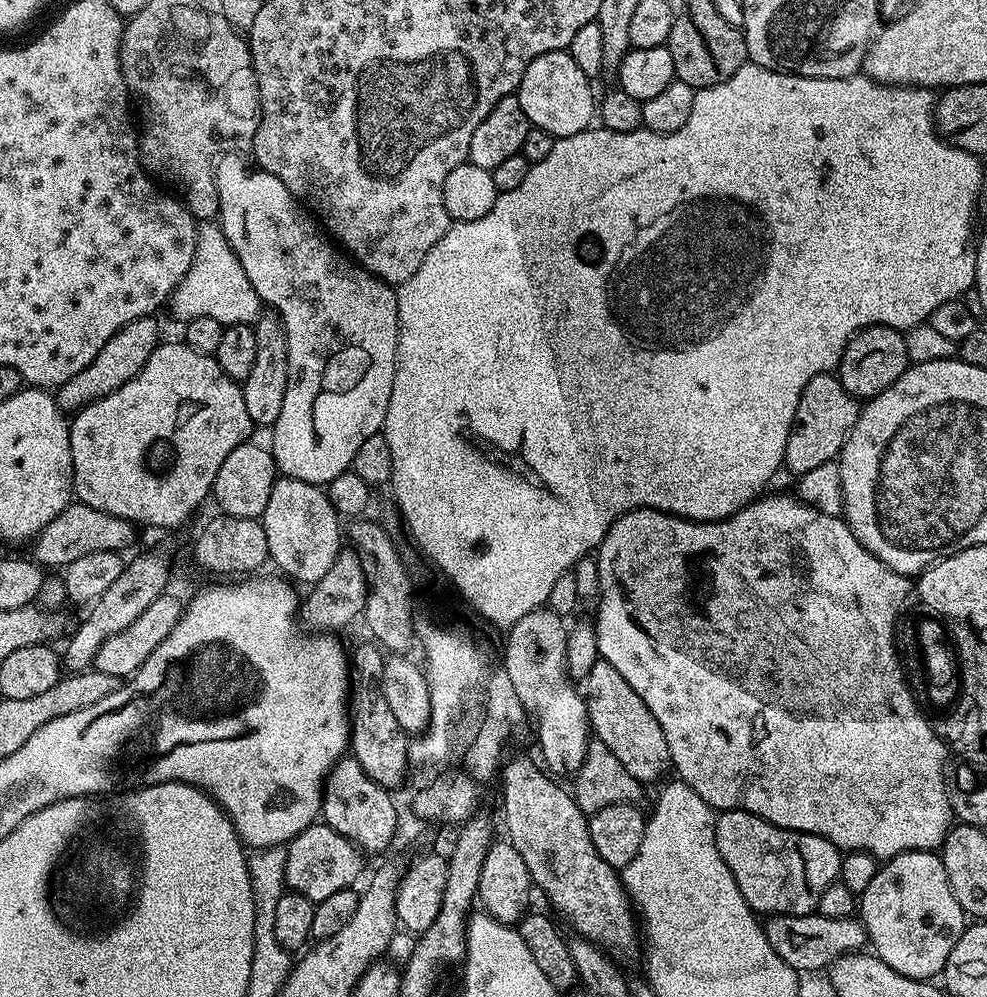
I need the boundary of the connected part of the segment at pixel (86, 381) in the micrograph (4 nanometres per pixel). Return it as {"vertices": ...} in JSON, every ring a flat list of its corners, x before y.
{"vertices":[[155,315,143,316,118,330,102,350,98,350,98,358,86,366,86,370,78,370,68,382,61,384,55,393,56,402,65,413,75,414,80,409,85,408,87,404,93,404,95,400,102,399,106,394,117,392,122,385,130,382,142,366,146,366,146,358,154,354,157,344,161,343,160,324,156,321]]}

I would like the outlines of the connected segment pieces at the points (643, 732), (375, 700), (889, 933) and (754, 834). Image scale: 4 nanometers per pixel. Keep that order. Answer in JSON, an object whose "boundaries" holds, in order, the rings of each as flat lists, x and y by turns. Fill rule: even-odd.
{"boundaries":[[[596,661,594,670,590,670,588,679,583,681,582,695,588,708,591,735,608,747,610,754,614,754,614,758,630,770,632,777,639,780,641,785,648,786,655,780,663,781,669,775,667,772,672,768,670,746,666,746,666,734,662,734,658,718,650,714,646,702,634,694,630,682,626,682,626,678,622,678,610,662]],[[369,642,360,644,350,652,350,668,356,672,356,680,362,687,351,693,350,696,350,752,356,761,366,770,374,782,378,782,384,788,396,790,396,787,404,780,404,775,410,769,408,758,408,746,410,743,409,733,398,726,390,706,386,706,386,698,381,692,373,687,374,681,380,677,384,669,385,653,380,644],[372,684,372,688,370,687]],[[935,851,900,852,891,860,883,861,870,886,859,893,858,918,864,923,864,934,874,955,886,962,886,966,898,970,898,974,915,980,931,981,943,973,946,958,950,958,950,950,954,950,966,927,962,906,958,906,958,898,954,898,954,890,950,890,946,878,946,866]],[[737,808,717,815,716,841,718,854,730,866,742,898,746,898,753,912,765,917,813,915,819,909,822,890,840,875,841,849,826,838,779,828]]]}

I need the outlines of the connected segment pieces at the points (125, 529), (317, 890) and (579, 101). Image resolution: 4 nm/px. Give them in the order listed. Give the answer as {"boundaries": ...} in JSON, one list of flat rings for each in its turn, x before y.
{"boundaries":[[[73,502,66,510,62,510,62,514,58,514,58,518,54,518,34,537,34,545,36,544,34,559,45,569,56,570,70,562,78,562,78,558,86,554,123,553,124,548,130,547,135,542,136,531,138,528,133,521]],[[317,822,298,835,287,845,288,857,284,871,284,883,291,891,301,892,313,904,323,905,323,900,339,894,360,876,364,868,365,853,352,844,338,830]],[[568,51,547,52,526,66,526,74,522,74,522,82,514,95,522,102,531,127,541,128,553,138,559,138,585,132,593,123,598,112,598,96,592,93,592,84]]]}

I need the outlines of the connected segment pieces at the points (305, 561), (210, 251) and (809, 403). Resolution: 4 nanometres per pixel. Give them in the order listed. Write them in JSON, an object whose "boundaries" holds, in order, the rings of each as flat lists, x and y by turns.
{"boundaries":[[[280,476,270,490,270,502,266,502,262,523,271,563,276,563,281,568,279,571,297,585,316,584,341,554,342,518,334,510,327,491,321,485]],[[204,222,197,227,194,262,190,262,186,278,182,278,182,282,178,282,178,286,172,291,171,308,180,322,194,318,218,318,218,322,225,326,255,325,260,319,262,302,254,286,250,286,250,278,246,278,246,270,242,270,242,262,238,262,238,254,234,254,219,223]],[[821,374,810,378,802,390,802,398,798,402,796,420,786,442,786,454,783,467,799,478,806,470,815,470,822,462,836,460,844,439,850,434,854,422,858,422,861,405,855,396,850,395,842,386,839,375]]]}

